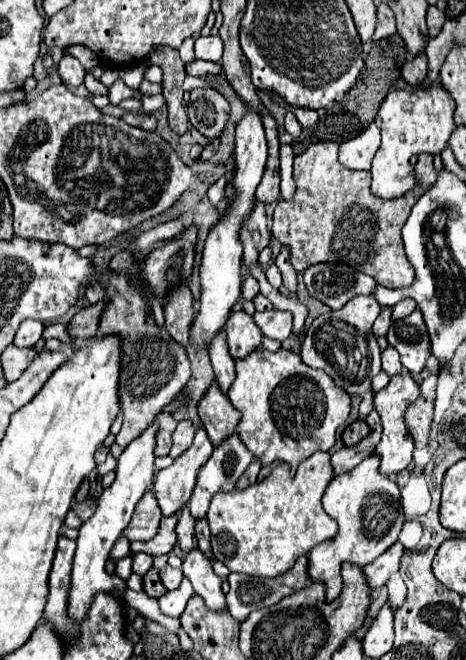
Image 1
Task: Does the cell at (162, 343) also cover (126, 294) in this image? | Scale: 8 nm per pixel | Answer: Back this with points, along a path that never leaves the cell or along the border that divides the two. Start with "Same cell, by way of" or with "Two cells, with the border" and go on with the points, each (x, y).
Same cell, by way of (144, 332), (135, 306)

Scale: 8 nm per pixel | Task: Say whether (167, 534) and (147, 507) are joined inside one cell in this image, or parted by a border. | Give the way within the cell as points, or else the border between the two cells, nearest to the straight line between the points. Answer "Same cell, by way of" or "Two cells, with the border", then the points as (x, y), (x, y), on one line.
Two cells, with the border (131, 543), (136, 541), (146, 542), (154, 539), (154, 537), (156, 537), (156, 535), (158, 534), (160, 528), (160, 521), (162, 520), (163, 516)

